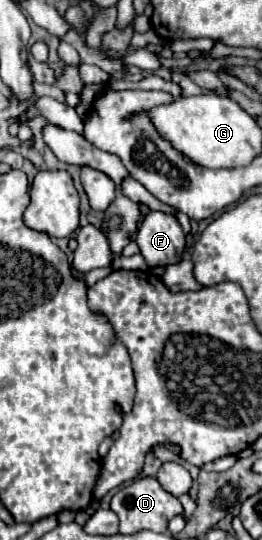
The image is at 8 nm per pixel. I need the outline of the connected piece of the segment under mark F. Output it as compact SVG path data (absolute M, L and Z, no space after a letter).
M150 212L144 216L138 228L136 244L140 246L140 254L152 270L180 262L186 250L186 236L174 216Z

